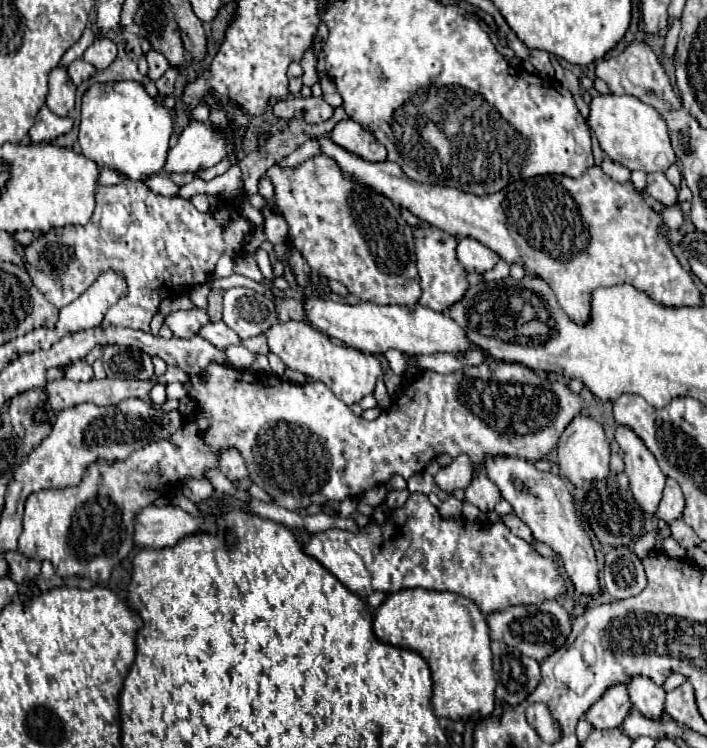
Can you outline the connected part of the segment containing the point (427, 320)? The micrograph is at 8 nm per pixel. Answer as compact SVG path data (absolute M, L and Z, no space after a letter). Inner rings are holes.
M313 295L305 303L305 311L307 311L307 321L311 325L317 325L319 331L323 331L329 337L337 337L349 347L355 347L363 353L367 351L371 355L383 355L389 349L397 349L403 355L441 355L441 353L459 355L467 353L471 347L467 335L455 321L451 321L451 317L435 313L433 309L427 309L419 303L413 309L405 305L379 307L375 303L345 305L345 303L335 303L327 297Z

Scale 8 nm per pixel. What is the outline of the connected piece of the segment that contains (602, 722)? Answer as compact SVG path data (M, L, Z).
M619 683L619 685L611 685L607 693L603 693L603 697L595 705L591 705L585 717L595 729L611 729L621 725L631 711L633 705L627 693L627 685Z

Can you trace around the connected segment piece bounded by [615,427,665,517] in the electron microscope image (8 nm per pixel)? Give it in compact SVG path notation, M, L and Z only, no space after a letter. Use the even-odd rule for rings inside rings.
M617 427L615 441L621 447L619 455L625 461L625 475L629 477L631 495L635 497L639 509L653 517L663 497L665 475L661 473L655 457L631 429Z

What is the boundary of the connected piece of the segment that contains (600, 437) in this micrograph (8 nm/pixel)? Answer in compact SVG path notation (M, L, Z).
M575 417L563 431L557 445L557 463L559 475L571 481L575 487L583 487L593 481L603 481L609 475L609 441L603 433L603 427L589 417Z

